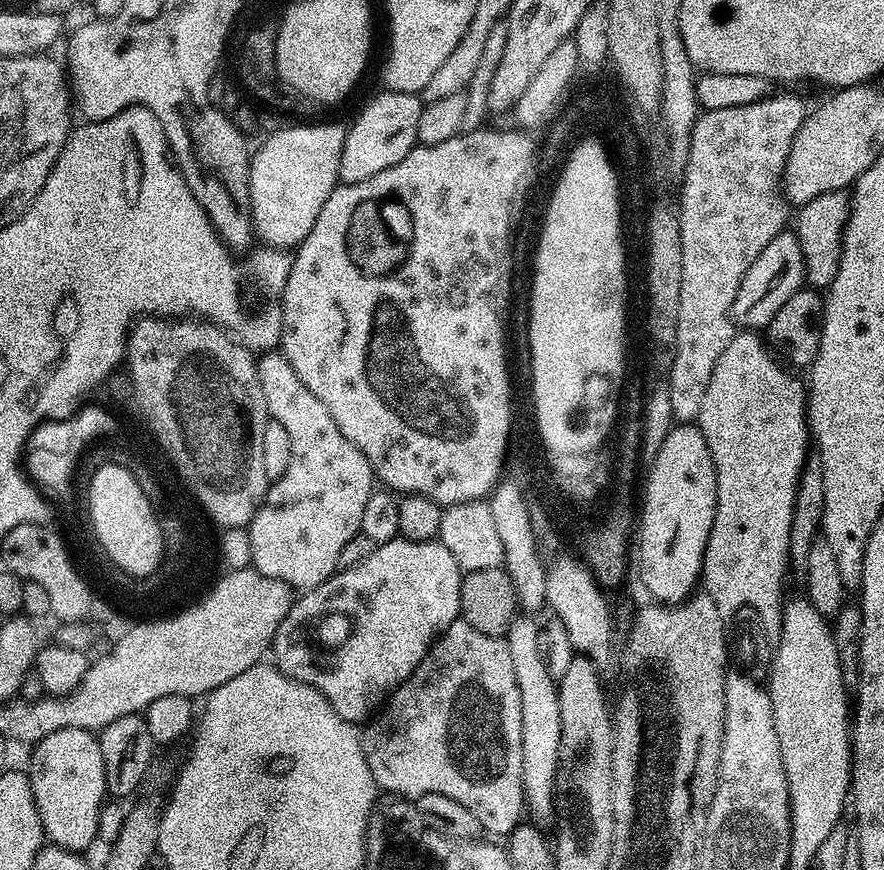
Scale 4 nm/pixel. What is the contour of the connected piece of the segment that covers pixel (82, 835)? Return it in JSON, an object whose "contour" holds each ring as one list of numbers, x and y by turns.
{"contour":[[86,728,54,730,54,734,46,734,46,738,39,740,31,752,32,761,26,765,26,771,45,837,60,848,83,853,84,848,97,843,100,808,106,803,106,778,99,739]]}

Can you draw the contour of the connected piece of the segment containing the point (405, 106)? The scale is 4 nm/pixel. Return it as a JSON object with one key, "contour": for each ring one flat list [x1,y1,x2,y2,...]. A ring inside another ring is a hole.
{"contour":[[380,90,344,132,340,180,345,184,366,182,366,178,374,178,374,174,382,174,382,170,402,162,402,158,406,158,406,154,417,147,418,114,421,107,419,95,399,90]]}

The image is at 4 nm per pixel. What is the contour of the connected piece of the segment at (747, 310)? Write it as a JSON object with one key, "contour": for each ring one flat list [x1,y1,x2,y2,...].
{"contour":[[785,230,779,232,774,238,770,238,766,250,750,262,750,270,742,278,738,286,738,294,734,294,734,306,732,307,732,319,741,329,764,330,782,310,782,306,800,288,805,287,804,251,800,245,795,231]]}

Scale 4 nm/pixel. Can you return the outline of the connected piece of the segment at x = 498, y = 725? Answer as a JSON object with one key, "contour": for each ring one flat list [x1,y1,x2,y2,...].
{"contour":[[457,618,451,626,438,637,427,654,418,662,414,674,399,684,396,691,388,697,386,703,379,709,378,714,363,725,362,750,366,758,366,766,370,766,370,774,374,778,377,789,394,796,415,798,422,794,446,794,446,798,454,798,454,802,462,802,474,818,478,818,481,829,485,833,493,832,496,838,507,837,516,829,525,815,524,783,522,782,522,698,518,694,518,682,514,678,514,666,510,662,510,650,507,639,490,634,482,634,482,630,474,630,470,622]]}

